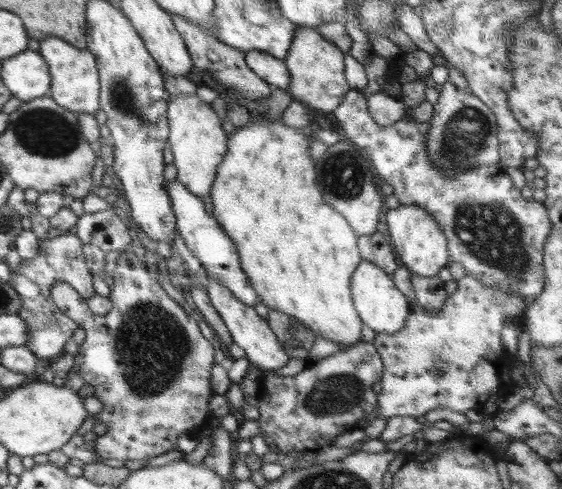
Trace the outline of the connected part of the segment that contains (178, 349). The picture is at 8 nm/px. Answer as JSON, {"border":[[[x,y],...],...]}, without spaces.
{"border":[[[130,249],[117,258],[117,266],[107,280],[112,308],[103,317],[91,312],[86,301],[67,283],[52,287],[52,299],[65,315],[85,328],[86,337],[75,349],[75,367],[72,370],[93,386],[95,398],[103,404],[103,410],[95,417],[107,424],[108,429],[102,437],[94,440],[94,451],[106,459],[145,460],[176,449],[180,434],[208,424],[211,417],[209,401],[215,394],[210,384],[210,370],[218,349],[214,341],[201,335],[199,317],[190,316],[173,301],[160,286],[159,276],[149,270]]]}

